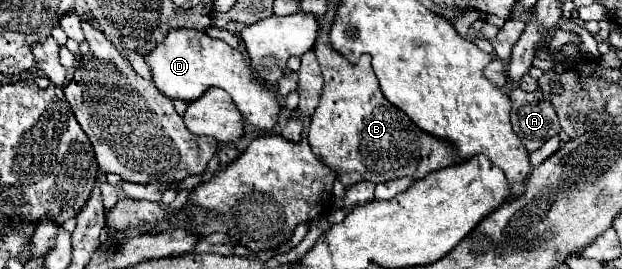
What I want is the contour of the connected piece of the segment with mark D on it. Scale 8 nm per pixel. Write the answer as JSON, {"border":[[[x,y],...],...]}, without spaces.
{"border":[[[172,29],[166,35],[166,41],[146,57],[146,63],[150,65],[156,87],[170,99],[194,101],[202,97],[210,87],[218,87],[230,93],[244,119],[256,129],[272,131],[278,123],[282,109],[278,93],[254,75],[248,59],[238,49],[226,45],[224,41],[212,39],[202,31]]]}

